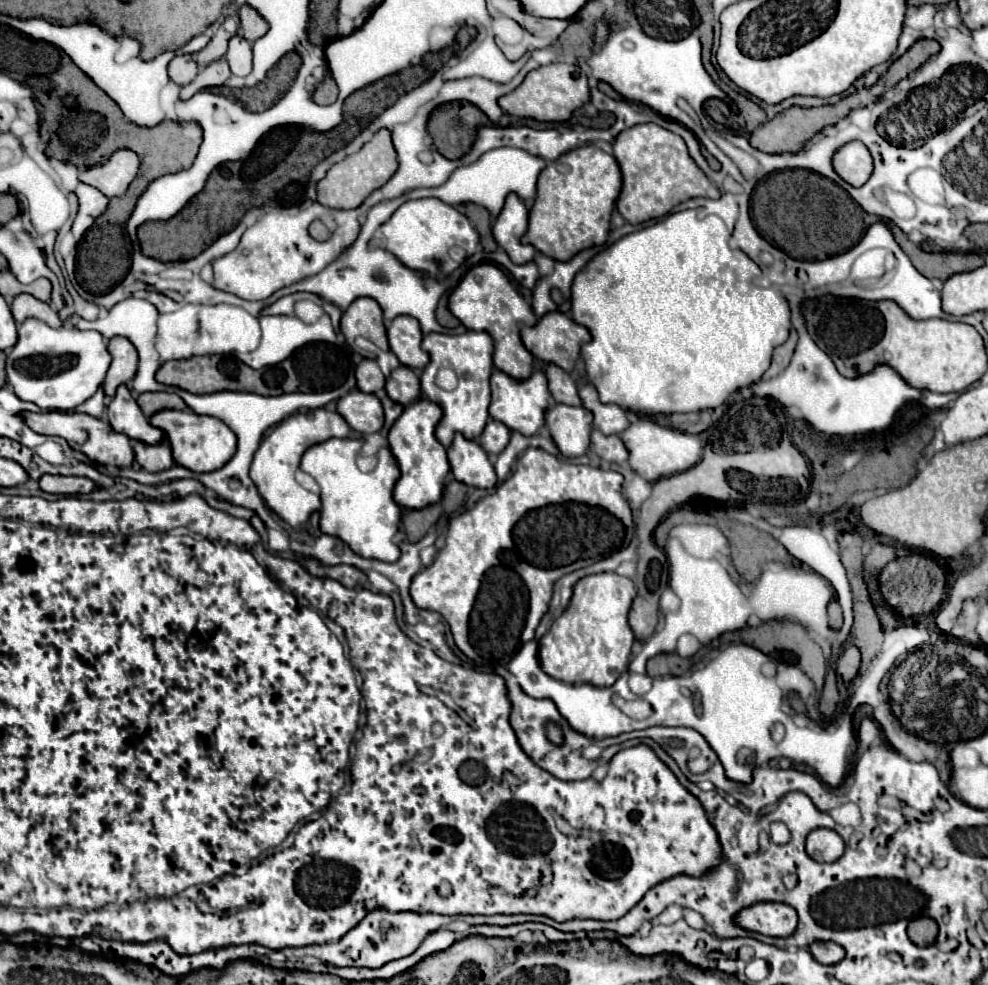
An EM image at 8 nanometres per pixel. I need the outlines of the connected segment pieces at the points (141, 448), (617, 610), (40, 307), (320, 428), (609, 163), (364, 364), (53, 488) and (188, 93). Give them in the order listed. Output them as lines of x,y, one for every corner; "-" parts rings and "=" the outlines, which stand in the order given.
135,443
135,459
137,463
151,473
165,471
173,467
173,457
171,457
171,447
167,443
157,443
157,445
147,445
147,443
=
595,573
579,579
573,589
569,607
563,611
559,619
555,619
555,623
539,643
541,645
539,659
541,659
543,671
565,683
589,683
595,687
611,687
627,671
631,647
635,641
635,635
627,623
627,613
635,595
637,595
637,589
633,581
617,573
=
17,295
17,299
13,299
11,303
11,313
13,313
13,319
15,323
23,323
25,319
29,317
35,317
35,319
41,319
45,323
49,323
49,327
61,327
61,321
57,317
57,313
43,301
31,297
31,295
=
325,407
307,411
307,413
295,413
287,419
283,419
259,445
253,463
251,463
251,479
257,485
261,497
265,503
293,529
293,531
305,531
305,523
309,521
311,513
315,513
321,507
319,495
307,491
295,481
295,471
299,469
299,461
303,453
323,443
325,439
345,439
351,435
351,427
345,423
345,419
337,411
329,411
=
583,145
563,153
559,159
547,163
539,175
537,199
529,211
529,243
555,261
569,261
587,247
603,245
619,191
621,169
613,155
595,145
=
363,359
355,369
355,377
357,377
357,387
365,393
377,393
385,387
385,377
377,361
373,359
=
43,475
39,479
39,489
57,495
85,495
97,485
85,477
63,477
63,475
=
225,59
221,61
213,61
211,65
207,67
201,67
197,77
189,83
189,85
183,85
181,87
181,101
187,101
191,99
197,91
201,89
207,89
207,87
219,87
225,83
225,79
231,77
231,71
229,71
229,65

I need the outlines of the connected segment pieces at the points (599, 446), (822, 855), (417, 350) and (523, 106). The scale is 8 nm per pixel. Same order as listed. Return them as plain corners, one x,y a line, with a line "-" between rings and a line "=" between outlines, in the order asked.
593,431
591,433
591,449
609,463
623,463
629,453
625,451
625,445
621,443
621,439
617,435
601,435
601,431
=
815,829
807,835
805,851
815,861
837,861
845,851
845,841
831,829
=
401,315
391,321
389,329
389,347
401,361
401,365
411,369
423,369
429,363
429,355
421,349
423,333
417,319
=
551,63
529,71
523,83
515,91
499,99
499,105
505,113
517,117
531,117
537,121
567,121
571,113
577,107
585,105
587,101
589,101
589,87
583,69
567,63

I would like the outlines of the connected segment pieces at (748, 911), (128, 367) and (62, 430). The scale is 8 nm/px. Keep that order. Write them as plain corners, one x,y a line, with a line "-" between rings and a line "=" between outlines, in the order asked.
755,903
741,909
733,923
745,931
771,937
787,937
797,927
797,913
785,903
=
113,337
109,339
107,343
109,347
109,355
111,355
111,367
105,375
105,381
103,381
103,391
107,397
113,397
115,395
115,389
121,385
121,383
127,383
135,377
135,371
137,371
137,351
133,347
133,343
125,337
=
47,411
47,413
23,413
27,425
43,435
59,435
63,437
73,451
85,453
91,461
101,465
115,465
115,467
129,467
133,463
133,449
129,445
129,437
117,433
109,423
91,417
87,413
73,413
73,411

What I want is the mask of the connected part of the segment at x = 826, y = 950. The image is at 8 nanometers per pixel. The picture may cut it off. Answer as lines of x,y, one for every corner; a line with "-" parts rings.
817,941
817,943
811,943
809,945
809,953
813,955
813,959
817,959
819,963
823,965
833,965
833,963
839,963
845,955
843,947
833,943
833,941

